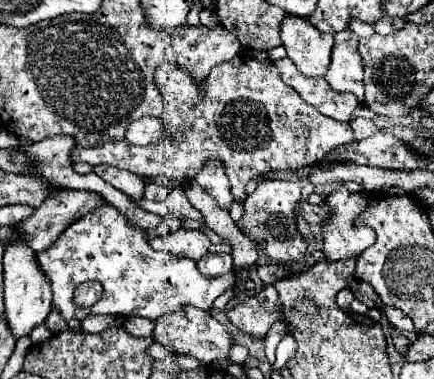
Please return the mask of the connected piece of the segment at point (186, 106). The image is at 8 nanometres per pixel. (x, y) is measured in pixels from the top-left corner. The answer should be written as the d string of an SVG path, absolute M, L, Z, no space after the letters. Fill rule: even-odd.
M235 56L229 62L223 62L221 66L215 66L209 76L197 84L193 78L189 78L187 70L181 70L181 66L163 64L155 74L157 86L165 98L165 114L161 116L167 124L167 130L171 132L171 140L165 138L161 142L155 142L151 146L133 146L125 140L117 142L105 142L101 148L73 148L71 160L73 162L89 162L91 166L97 164L111 164L121 170L139 174L139 176L167 176L179 182L193 180L195 174L205 166L205 162L219 160L225 168L225 174L231 180L231 192L235 200L243 200L245 184L269 170L297 170L303 166L313 166L315 162L323 160L323 156L337 146L343 146L353 140L353 130L349 122L337 122L333 118L325 118L321 112L313 110L303 98L297 96L297 92L287 86L279 70L271 60L259 62L251 56Z

